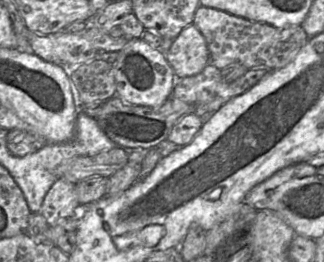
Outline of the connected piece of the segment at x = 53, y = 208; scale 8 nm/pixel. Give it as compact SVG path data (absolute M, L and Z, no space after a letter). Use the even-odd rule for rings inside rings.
M58 178L46 194L40 214L50 226L59 219L78 215L80 212L81 205L75 183Z

